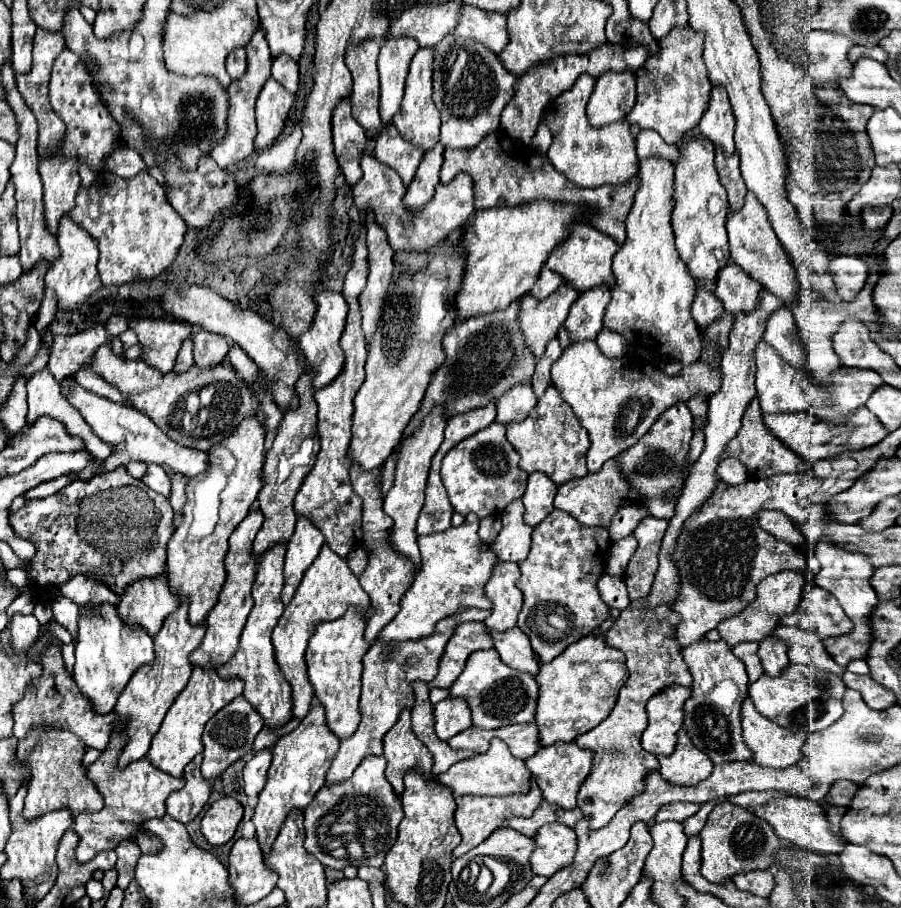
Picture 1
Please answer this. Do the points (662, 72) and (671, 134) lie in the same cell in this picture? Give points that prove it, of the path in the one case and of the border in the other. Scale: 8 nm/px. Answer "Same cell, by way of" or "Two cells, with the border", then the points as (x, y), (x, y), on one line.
Same cell, by way of (672, 104)

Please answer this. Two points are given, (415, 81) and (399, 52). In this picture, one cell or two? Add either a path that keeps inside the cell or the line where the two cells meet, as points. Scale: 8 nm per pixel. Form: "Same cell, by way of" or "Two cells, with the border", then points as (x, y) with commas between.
Two cells, with the border (391, 123), (394, 114), (399, 112), (400, 104), (404, 97), (405, 81), (411, 61), (421, 47)

